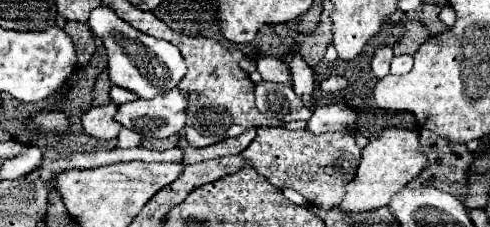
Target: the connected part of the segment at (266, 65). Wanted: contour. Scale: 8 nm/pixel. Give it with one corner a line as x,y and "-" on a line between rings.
261,58
257,62
257,70
263,76
263,80
271,80
271,82
283,82
289,84
291,82
291,72
289,66
277,58

